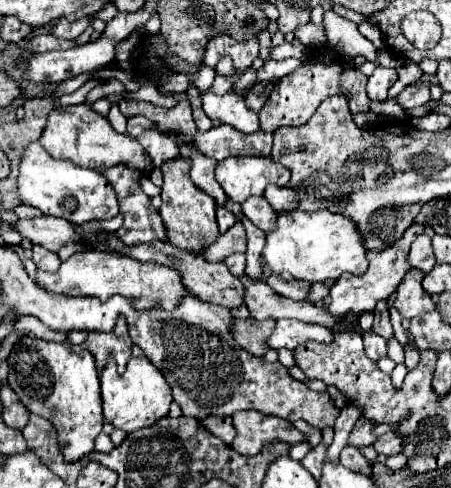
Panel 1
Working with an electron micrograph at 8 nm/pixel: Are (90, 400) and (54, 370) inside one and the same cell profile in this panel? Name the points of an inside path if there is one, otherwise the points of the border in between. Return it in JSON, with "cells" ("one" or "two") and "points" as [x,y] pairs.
{"cells":"one","points":[[70,381]]}

